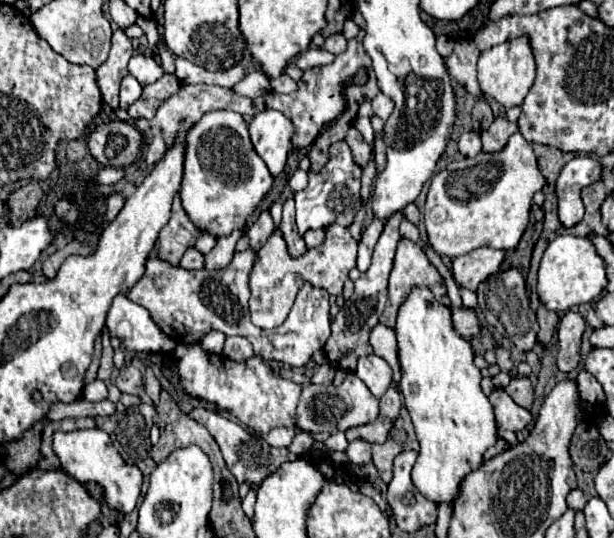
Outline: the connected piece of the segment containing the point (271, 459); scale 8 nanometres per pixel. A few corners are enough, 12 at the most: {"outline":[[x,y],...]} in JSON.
{"outline":[[197,407],[189,413],[221,447],[237,483],[261,485],[299,459],[231,419]]}

